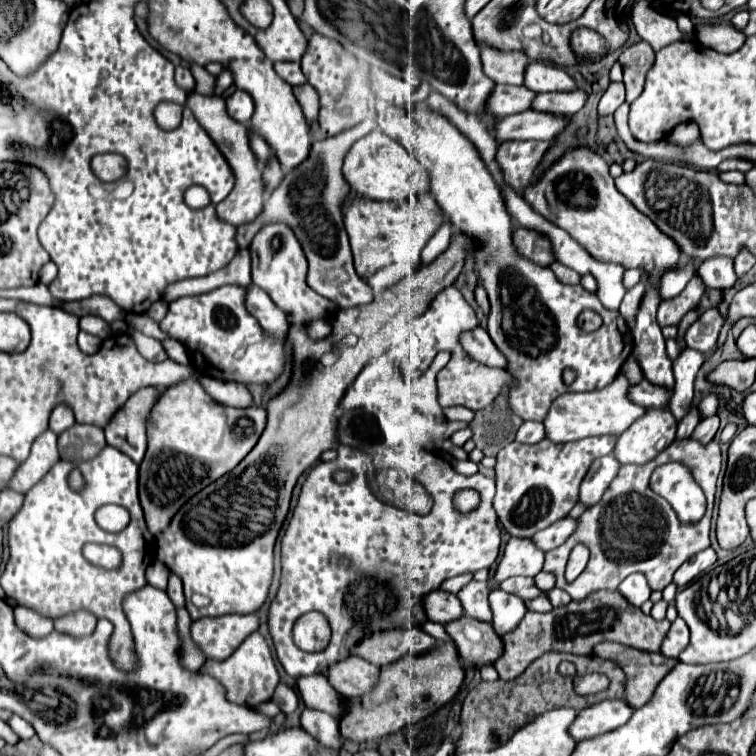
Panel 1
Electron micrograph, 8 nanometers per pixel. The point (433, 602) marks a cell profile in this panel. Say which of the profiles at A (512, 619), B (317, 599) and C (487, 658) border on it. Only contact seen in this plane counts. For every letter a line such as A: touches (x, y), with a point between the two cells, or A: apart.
A: apart
B: touches (424, 597)
C: touches (454, 619)

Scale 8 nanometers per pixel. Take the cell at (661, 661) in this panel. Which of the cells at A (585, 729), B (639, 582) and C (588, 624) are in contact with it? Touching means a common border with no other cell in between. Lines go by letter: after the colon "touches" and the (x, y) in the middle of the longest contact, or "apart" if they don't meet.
A: touches (628, 704)
B: apart
C: touches (625, 645)

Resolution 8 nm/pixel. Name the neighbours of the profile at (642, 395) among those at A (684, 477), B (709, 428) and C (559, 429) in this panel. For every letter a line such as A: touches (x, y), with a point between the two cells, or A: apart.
A: apart
B: apart
C: touches (633, 400)

